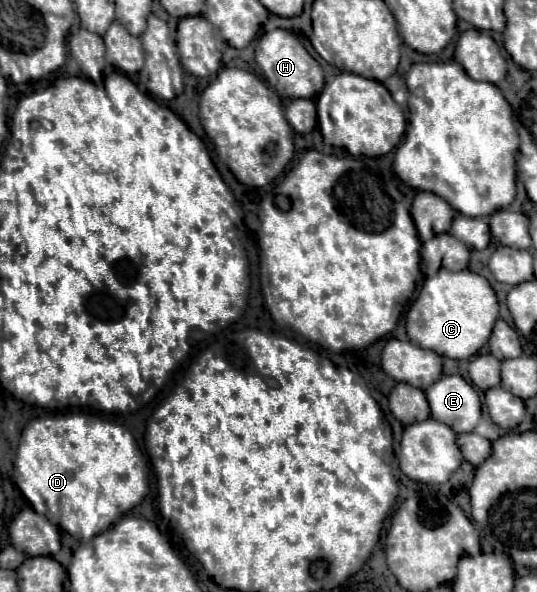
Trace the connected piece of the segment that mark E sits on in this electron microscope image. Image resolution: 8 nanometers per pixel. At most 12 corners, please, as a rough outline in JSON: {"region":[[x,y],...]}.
{"region":[[458,374],[426,388],[432,418],[456,434],[480,422],[480,398]]}

